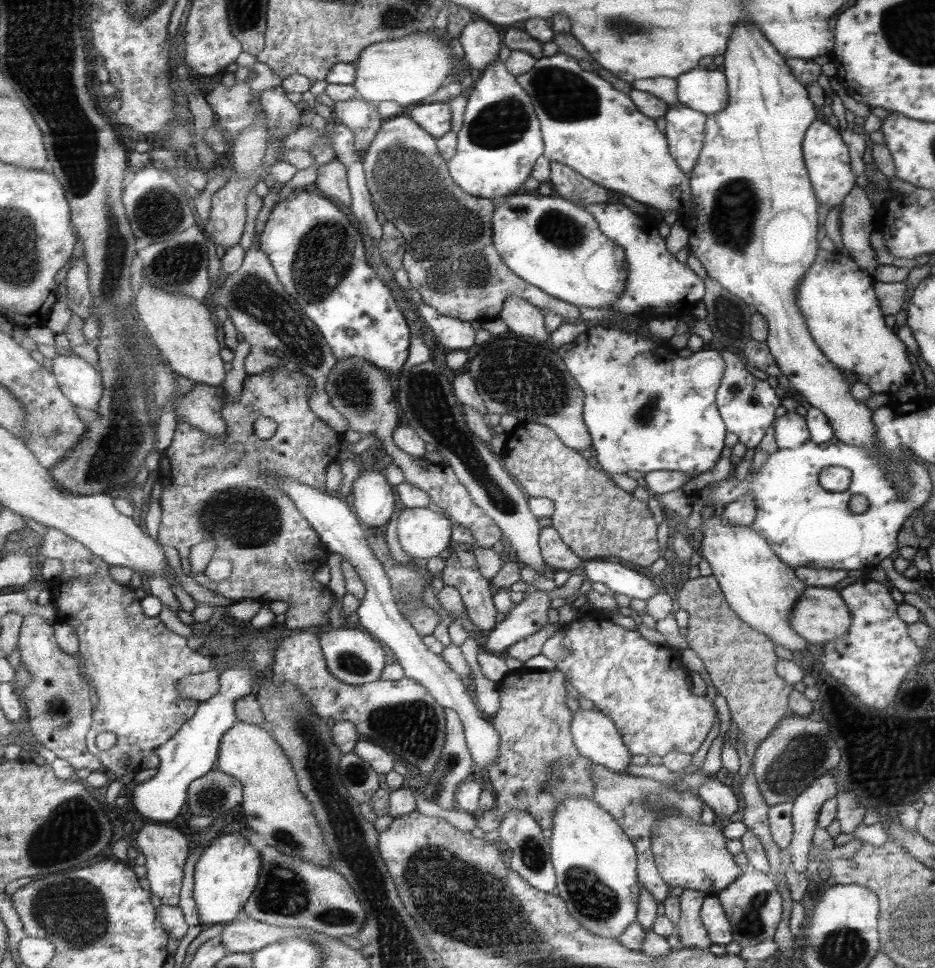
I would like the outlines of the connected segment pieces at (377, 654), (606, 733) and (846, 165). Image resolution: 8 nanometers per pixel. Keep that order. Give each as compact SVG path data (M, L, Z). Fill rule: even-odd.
M339 628L339 630L331 630L331 632L323 634L321 644L323 644L325 658L329 662L331 672L349 686L365 686L369 682L373 684L373 682L381 680L381 676L387 668L387 652L379 644L379 640L369 632Z
M579 710L573 714L573 742L577 744L577 752L585 756L593 766L603 766L605 770L611 770L621 776L629 776L629 766L633 756L629 754L629 748L625 748L623 736L619 734L613 720L607 716L593 712L593 710Z
M821 120L813 122L803 140L803 158L805 158L805 166L807 166L813 192L821 208L827 208L827 210L839 208L841 202L845 202L849 190L853 190L857 176L851 170L851 158L847 158L847 146L841 144L837 130L823 124Z

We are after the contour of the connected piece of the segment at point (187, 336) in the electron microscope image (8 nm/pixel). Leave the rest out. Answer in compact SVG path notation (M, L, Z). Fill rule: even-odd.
M141 280L143 288L139 290L137 298L137 312L143 326L143 332L153 338L155 346L161 350L161 356L171 364L175 372L181 376L187 376L189 380L203 384L203 386L215 386L223 388L229 372L225 370L225 362L221 358L221 344L219 344L219 324L215 316L203 306L203 302L171 294L153 288L147 280Z

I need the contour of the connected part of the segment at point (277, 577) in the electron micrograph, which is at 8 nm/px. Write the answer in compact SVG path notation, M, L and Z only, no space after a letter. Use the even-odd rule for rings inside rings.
M283 366L279 370L269 370L267 374L249 376L243 386L243 394L239 398L225 398L223 416L229 426L227 440L215 440L213 436L205 434L203 430L179 422L175 442L169 450L161 452L155 466L159 472L159 484L163 488L161 496L161 510L163 518L159 524L159 544L167 548L175 548L181 556L183 572L195 578L205 588L215 590L233 600L255 600L259 604L267 602L291 602L291 610L287 612L285 624L289 630L313 628L329 624L329 610L335 602L333 592L315 580L319 568L327 564L329 548L321 540L321 534L313 528L309 518L299 510L291 496L281 492L279 488L269 484L265 472L285 474L301 484L309 484L321 492L327 492L327 468L329 464L339 462L341 454L341 440L339 432L333 430L311 406L311 392L309 380L299 370L291 370L291 366ZM261 418L273 418L279 424L279 432L271 440L261 440L255 436L255 422ZM201 542L217 542L221 554L227 554L233 564L233 574L227 580L213 582L209 574L197 574L191 562L193 548Z

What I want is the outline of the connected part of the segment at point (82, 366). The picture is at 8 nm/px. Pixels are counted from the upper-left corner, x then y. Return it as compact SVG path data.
M59 356L49 366L61 382L61 390L77 408L99 410L105 394L103 372L95 370L79 356Z

